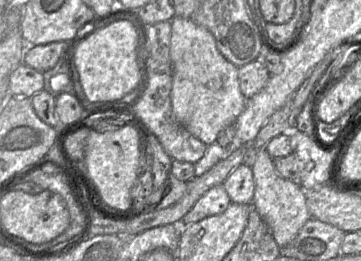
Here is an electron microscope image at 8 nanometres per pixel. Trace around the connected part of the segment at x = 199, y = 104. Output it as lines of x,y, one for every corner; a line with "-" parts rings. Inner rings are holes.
191,18
171,20
172,110
176,120
205,145
216,142
221,130
233,125
246,106
241,92
238,67
218,50
213,34

